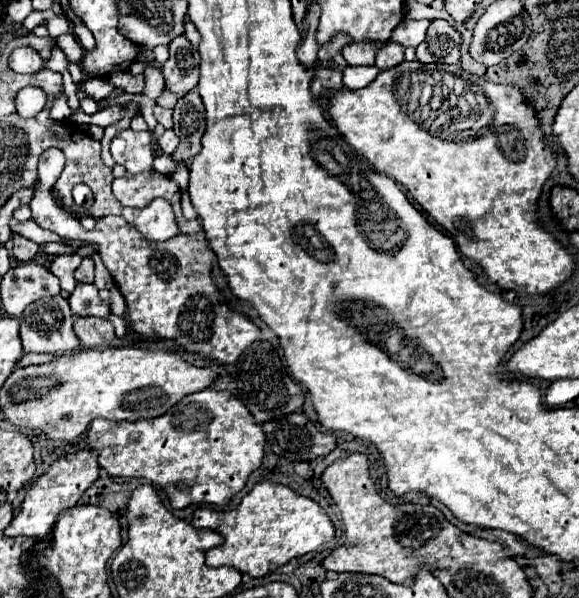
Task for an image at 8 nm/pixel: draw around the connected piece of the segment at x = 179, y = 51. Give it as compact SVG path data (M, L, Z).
M184 35L176 37L170 43L170 59L162 65L166 89L176 93L178 97L186 95L198 85L198 65L198 51L190 45L190 41Z

